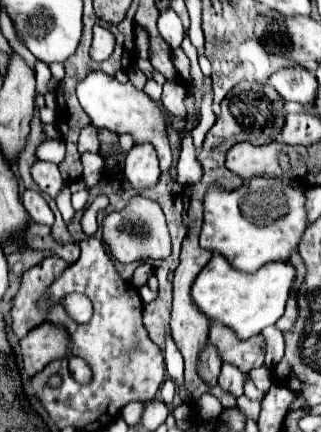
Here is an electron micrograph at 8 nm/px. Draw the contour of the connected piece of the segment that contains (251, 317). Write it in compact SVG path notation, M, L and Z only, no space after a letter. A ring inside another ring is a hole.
M216 253L196 277L192 299L208 319L232 327L240 339L250 339L284 315L294 277L296 269L290 261L274 261L260 267L256 273L244 273L234 269L226 257Z

